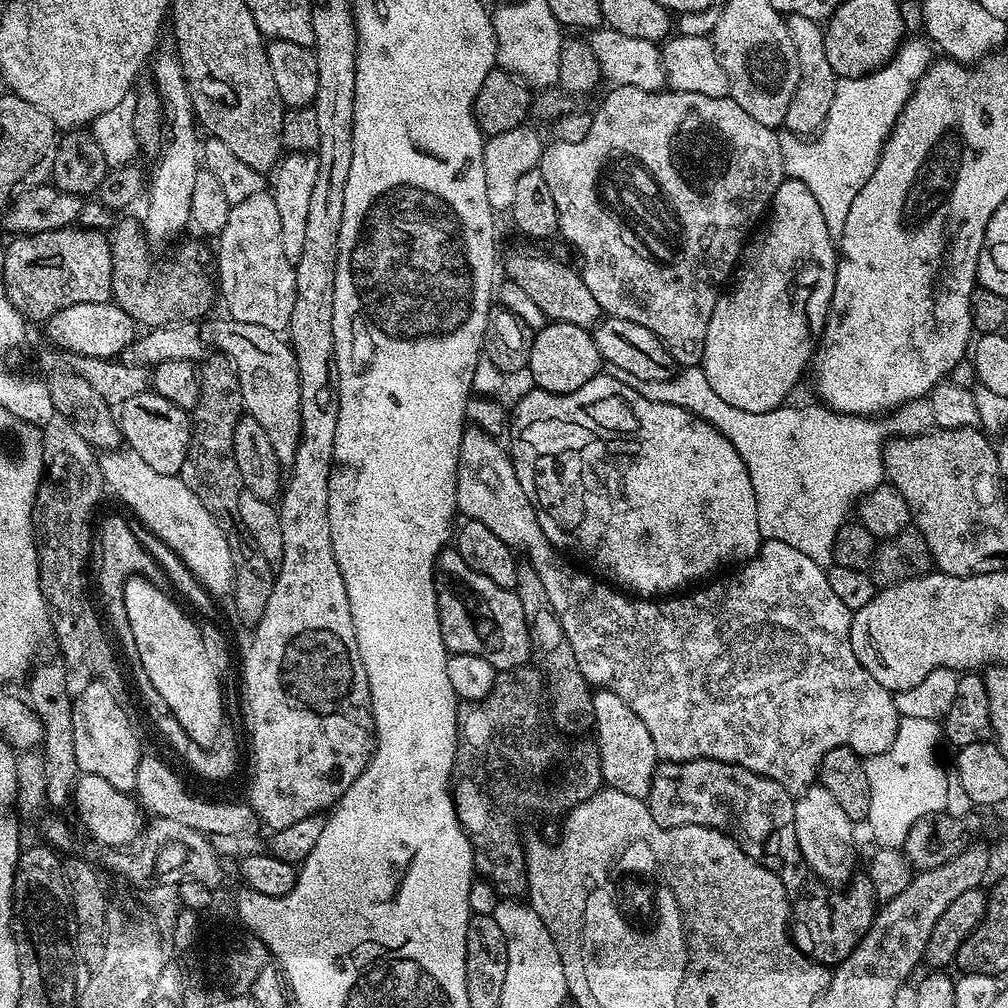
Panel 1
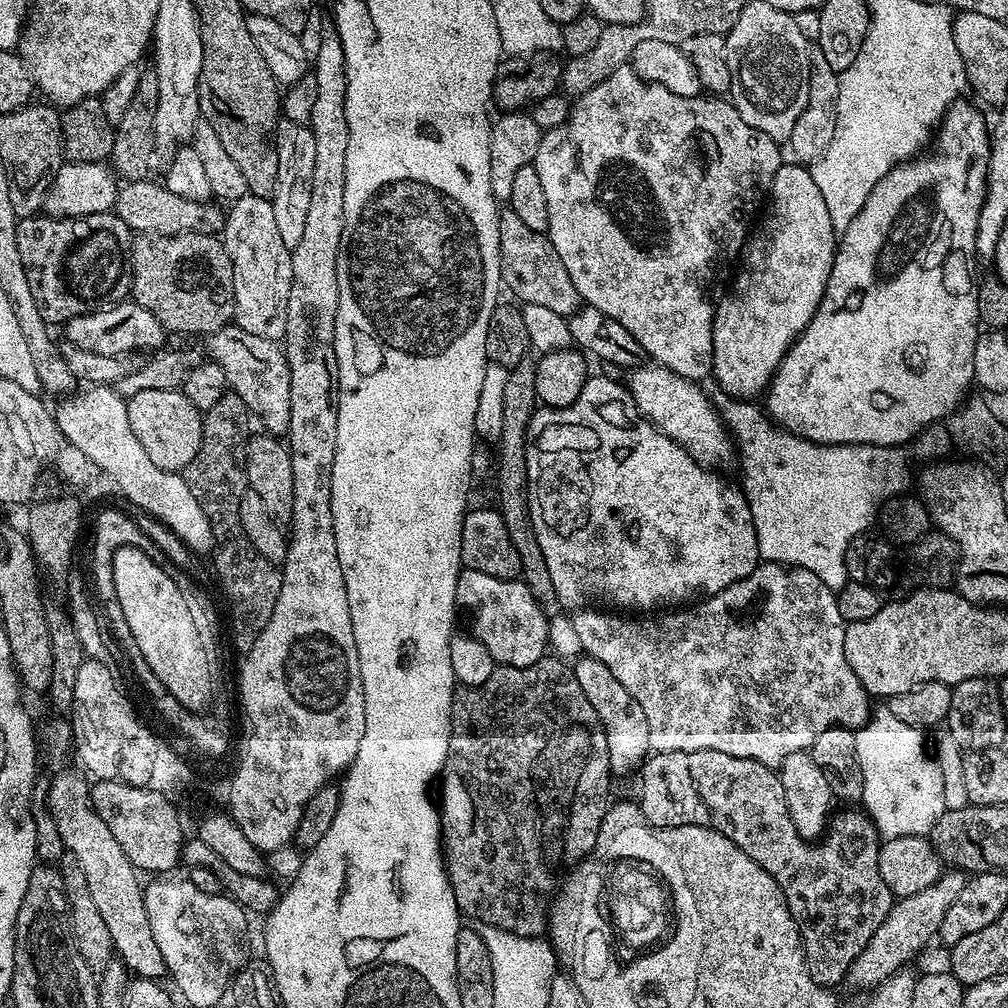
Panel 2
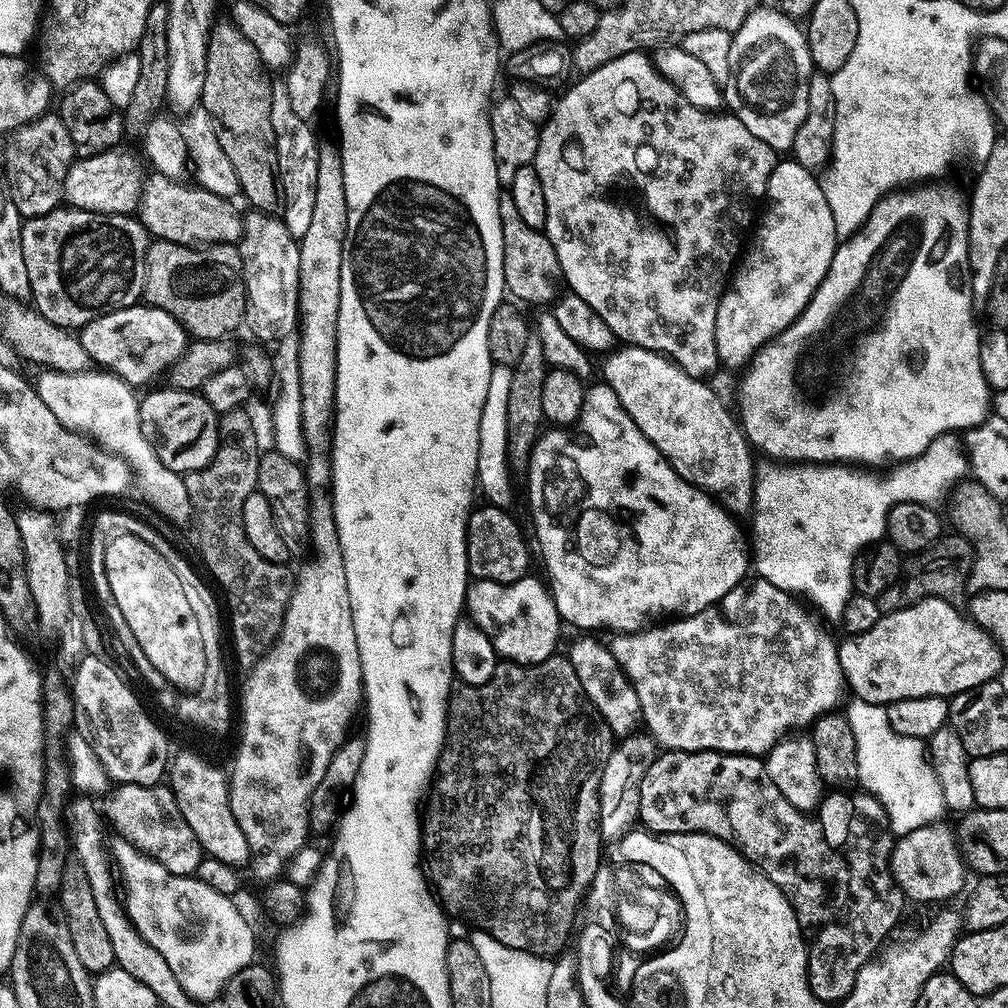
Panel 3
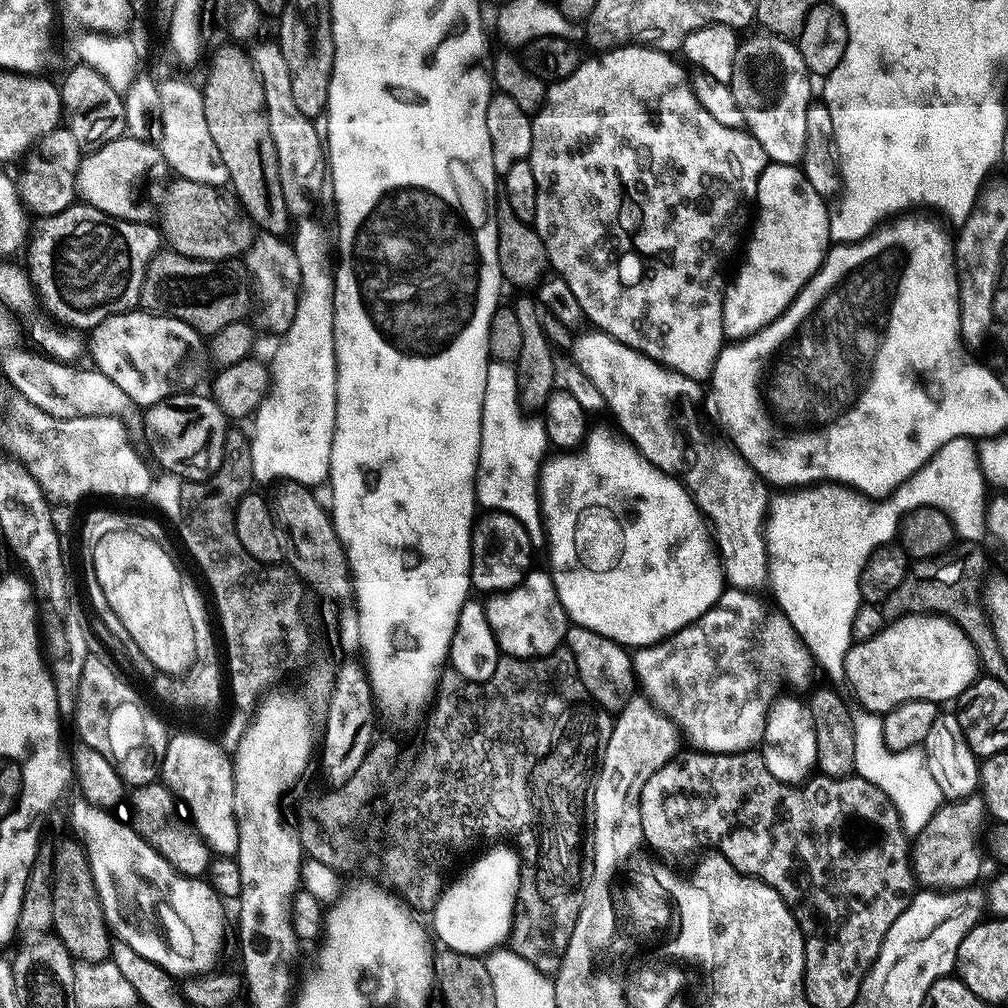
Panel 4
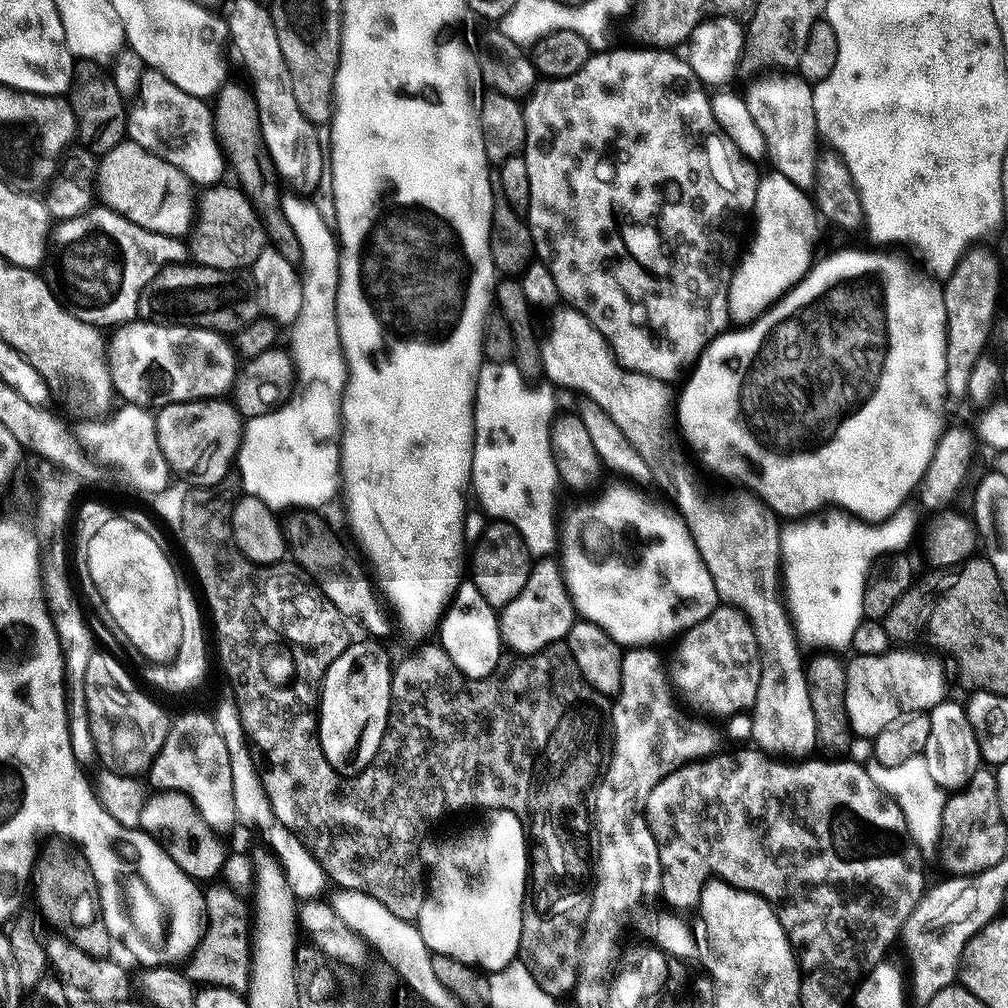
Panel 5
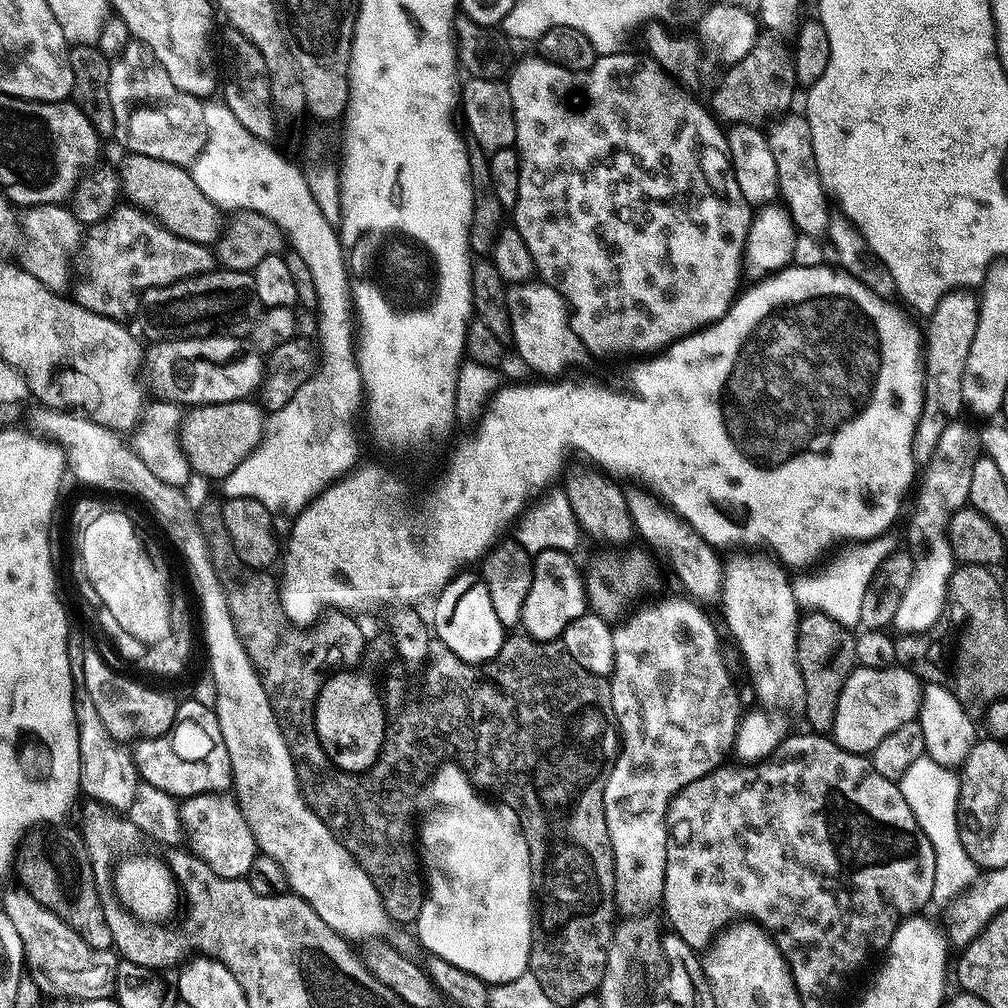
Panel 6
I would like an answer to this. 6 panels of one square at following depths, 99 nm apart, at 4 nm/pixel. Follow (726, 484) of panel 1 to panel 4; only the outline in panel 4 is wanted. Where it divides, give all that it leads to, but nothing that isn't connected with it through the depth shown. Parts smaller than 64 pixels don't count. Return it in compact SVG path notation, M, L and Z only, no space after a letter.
M596 430L589 431L582 447L571 454L556 454L556 457L545 459L541 469L540 469L540 513L544 515L544 534L546 537L546 553L548 552L548 560L552 565L550 565L550 571L552 573L552 581L554 582L554 590L558 594L558 598L562 602L564 607L564 613L568 615L569 621L575 627L578 628L589 628L594 630L598 634L602 634L606 638L610 638L614 642L623 644L625 648L629 650L635 650L637 648L647 648L649 644L656 644L660 640L666 639L667 636L672 636L678 630L682 630L688 624L692 624L698 618L702 618L702 614L706 614L710 609L715 606L720 600L721 594L726 590L726 582L723 578L723 569L719 565L717 555L714 553L709 535L706 533L705 523L699 514L699 509L696 508L692 501L692 496L689 495L688 489L680 483L679 480L674 476L667 476L662 470L658 470L652 465L648 459L642 455L639 450L632 445L631 442L624 441L623 439L616 440L614 437L604 433L596 432Z

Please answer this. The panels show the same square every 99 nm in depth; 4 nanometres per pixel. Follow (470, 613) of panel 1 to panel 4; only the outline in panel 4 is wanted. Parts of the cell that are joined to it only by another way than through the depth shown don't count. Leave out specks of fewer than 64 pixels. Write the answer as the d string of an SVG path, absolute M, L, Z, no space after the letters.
M536 571L527 572L518 586L489 595L484 604L486 622L490 622L496 645L505 656L529 660L532 656L550 654L561 647L564 635L569 630L570 621L554 590L551 571Z

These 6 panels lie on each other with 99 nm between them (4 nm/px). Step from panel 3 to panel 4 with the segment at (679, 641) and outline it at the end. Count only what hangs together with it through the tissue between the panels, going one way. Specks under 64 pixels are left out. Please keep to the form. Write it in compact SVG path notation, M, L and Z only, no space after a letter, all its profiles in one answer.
M729 587L721 594L718 603L706 614L702 614L702 618L698 618L692 624L688 624L682 630L678 630L672 636L667 636L666 639L660 640L656 644L649 644L647 648L637 648L631 653L632 668L639 685L641 682L644 686L642 688L643 693L665 716L670 717L676 723L677 727L686 735L687 741L689 738L692 742L691 747L693 749L702 752L746 752L763 741L766 712L762 704L760 708L760 656L765 656L768 660L776 659L777 666L784 671L785 678L792 684L802 683L811 674L812 668L814 669L814 661L808 652L808 648L800 641L800 636L792 629L783 612L776 610L773 611L773 616L768 616L763 606L752 596L755 595L752 595L749 591Z

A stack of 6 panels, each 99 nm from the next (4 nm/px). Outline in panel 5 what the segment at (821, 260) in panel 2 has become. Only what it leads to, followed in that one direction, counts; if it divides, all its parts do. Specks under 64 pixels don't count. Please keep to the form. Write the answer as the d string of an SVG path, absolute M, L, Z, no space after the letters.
M773 171L771 175L757 183L756 229L730 278L728 314L740 326L767 313L768 308L787 294L814 263L812 247L816 244L817 211L803 189L794 186L781 172Z

